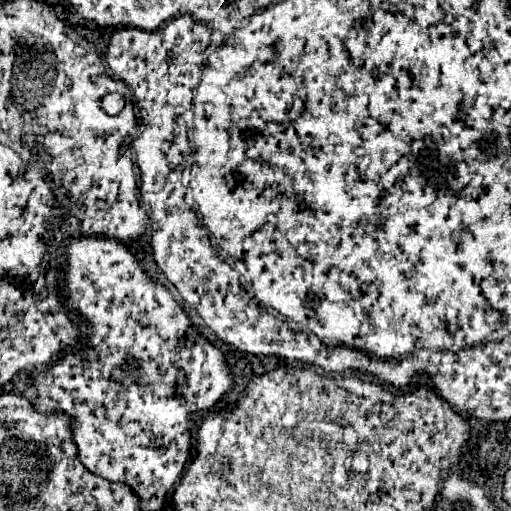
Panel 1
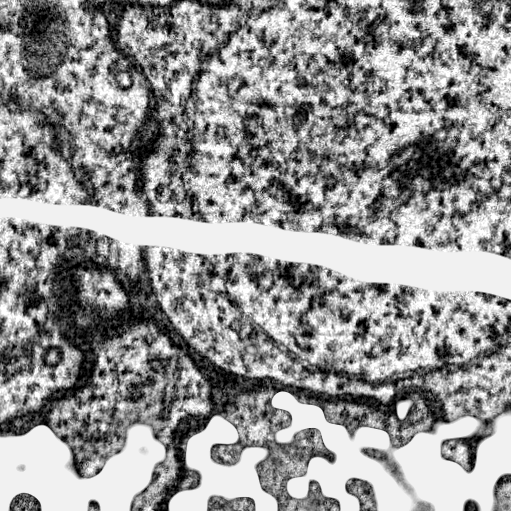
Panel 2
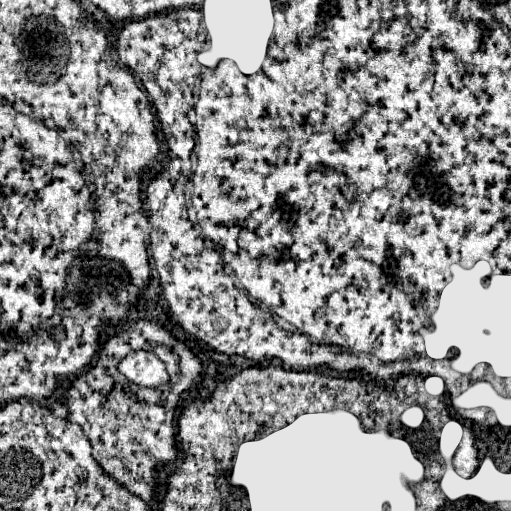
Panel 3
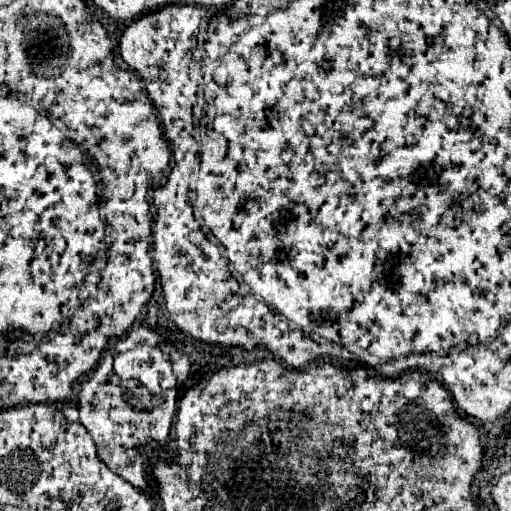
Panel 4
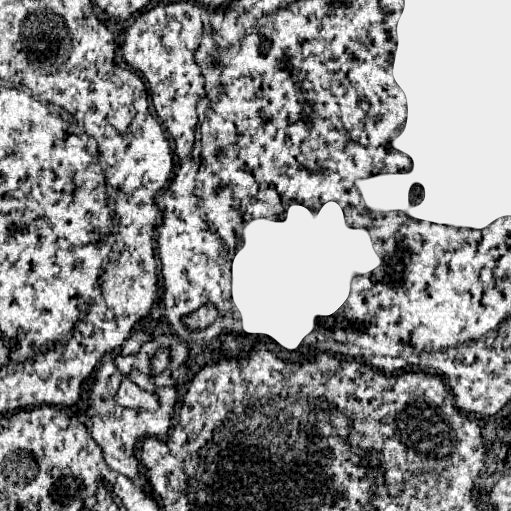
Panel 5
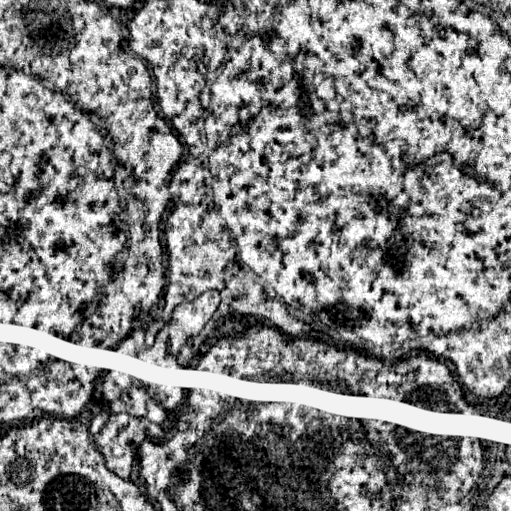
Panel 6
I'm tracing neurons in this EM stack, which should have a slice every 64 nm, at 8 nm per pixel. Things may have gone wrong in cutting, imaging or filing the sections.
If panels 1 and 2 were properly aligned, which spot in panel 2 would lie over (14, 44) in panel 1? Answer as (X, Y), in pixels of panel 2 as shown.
(23, 15)

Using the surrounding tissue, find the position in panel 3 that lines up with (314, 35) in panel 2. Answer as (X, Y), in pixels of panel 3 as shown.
(313, 44)

